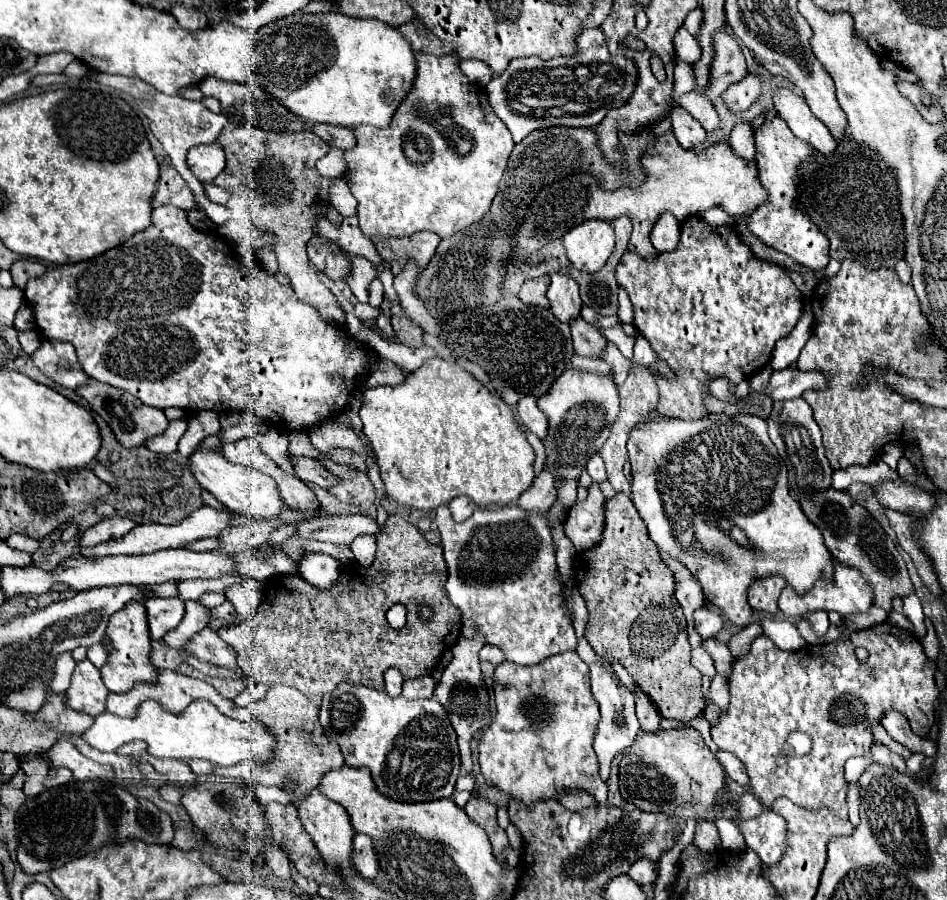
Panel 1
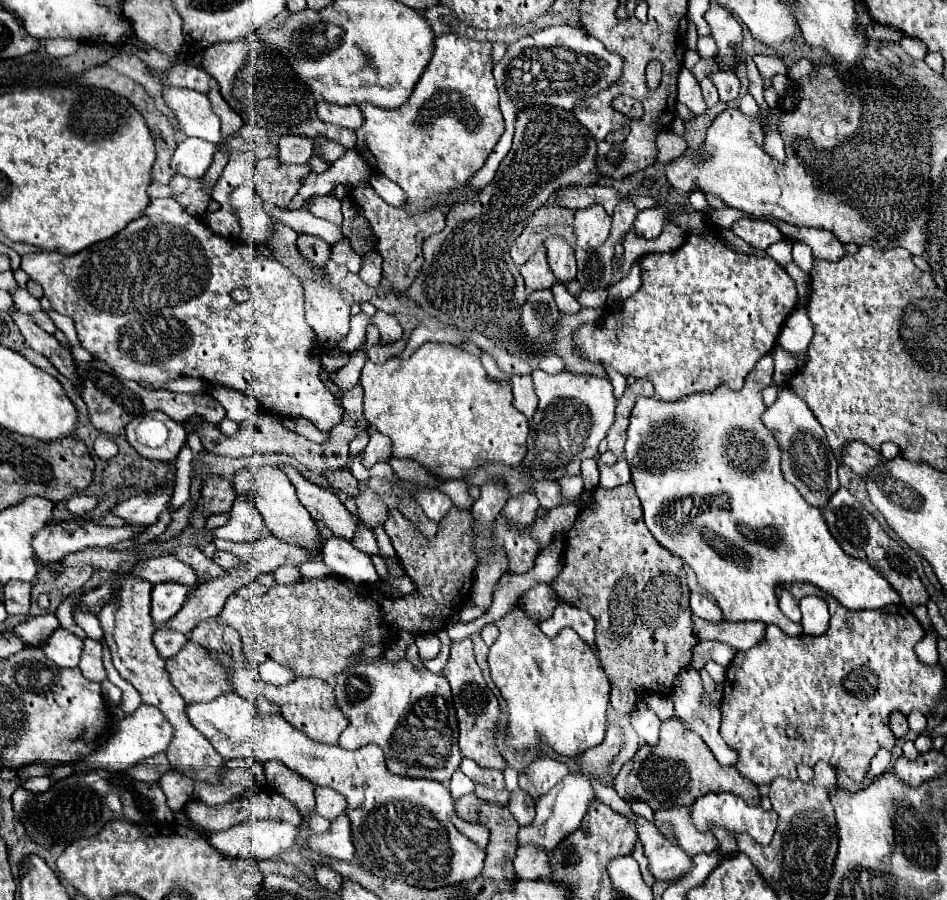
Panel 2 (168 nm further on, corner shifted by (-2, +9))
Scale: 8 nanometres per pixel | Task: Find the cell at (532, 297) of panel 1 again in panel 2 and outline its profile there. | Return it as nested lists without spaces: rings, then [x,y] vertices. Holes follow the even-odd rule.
[[[538,249],[536,255],[524,263],[520,267],[520,273],[524,277],[524,283],[526,283],[526,289],[528,291],[538,291],[538,289],[552,289],[556,285],[554,281],[554,273],[550,271],[548,267],[548,261],[546,261],[546,249]]]

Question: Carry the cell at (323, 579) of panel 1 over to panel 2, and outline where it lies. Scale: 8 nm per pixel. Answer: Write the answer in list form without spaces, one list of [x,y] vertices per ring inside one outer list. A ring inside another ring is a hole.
[[[330,537],[320,553],[322,563],[336,575],[352,579],[356,583],[376,583],[376,569],[368,553],[352,547],[342,537]]]

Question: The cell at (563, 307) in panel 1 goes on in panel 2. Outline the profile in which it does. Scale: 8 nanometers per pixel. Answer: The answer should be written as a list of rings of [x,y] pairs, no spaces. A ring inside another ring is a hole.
[[[550,239],[546,241],[548,251],[548,265],[554,271],[554,277],[560,285],[566,285],[576,277],[576,259],[574,249],[566,245],[562,239]]]

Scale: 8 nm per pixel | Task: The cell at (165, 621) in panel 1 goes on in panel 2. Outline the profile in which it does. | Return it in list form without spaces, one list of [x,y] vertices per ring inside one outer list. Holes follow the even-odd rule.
[[[158,583],[152,589],[152,619],[160,629],[168,619],[172,619],[184,605],[190,589],[178,583]]]

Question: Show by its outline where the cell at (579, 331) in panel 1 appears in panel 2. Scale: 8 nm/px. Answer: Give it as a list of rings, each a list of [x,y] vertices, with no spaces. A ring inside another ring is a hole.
[[[554,285],[554,289],[552,289],[552,293],[554,293],[554,299],[556,299],[556,305],[558,305],[558,309],[562,311],[562,313],[578,313],[578,309],[580,309],[580,303],[568,293],[568,289],[564,287],[564,285]]]

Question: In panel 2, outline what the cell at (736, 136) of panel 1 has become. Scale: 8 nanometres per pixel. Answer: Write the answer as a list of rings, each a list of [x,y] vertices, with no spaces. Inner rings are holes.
[[[750,93],[740,99],[740,111],[744,115],[748,115],[748,117],[758,117],[760,109],[758,109],[758,105],[756,105],[756,101],[754,101],[754,97]]]

